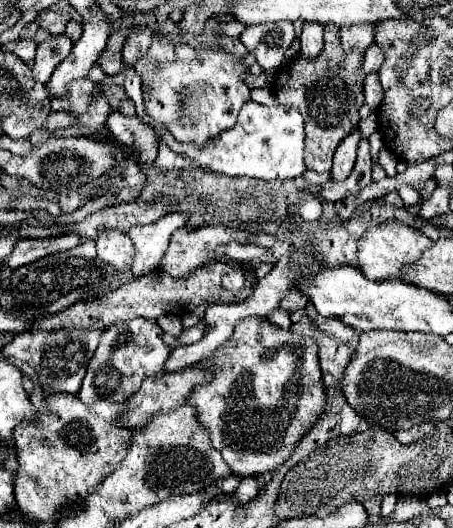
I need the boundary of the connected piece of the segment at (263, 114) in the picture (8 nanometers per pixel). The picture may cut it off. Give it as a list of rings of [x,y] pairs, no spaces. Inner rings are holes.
[[[124,65],[124,73],[126,73],[126,81],[124,81],[124,89],[128,93],[128,97],[136,103],[136,111],[138,117],[144,123],[150,123],[154,127],[155,132],[161,140],[178,155],[196,161],[202,167],[208,167],[216,173],[224,173],[224,175],[246,175],[246,177],[258,177],[258,179],[294,179],[300,177],[306,169],[306,165],[302,163],[302,139],[304,139],[304,119],[298,113],[298,109],[294,107],[284,107],[284,105],[276,105],[276,107],[266,107],[260,105],[256,101],[248,101],[238,115],[238,121],[234,127],[222,131],[218,137],[214,137],[212,141],[208,141],[202,147],[196,147],[192,143],[178,143],[174,141],[168,129],[158,123],[154,123],[146,111],[144,111],[144,103],[142,103],[142,83],[138,73],[134,71],[134,67]]]

